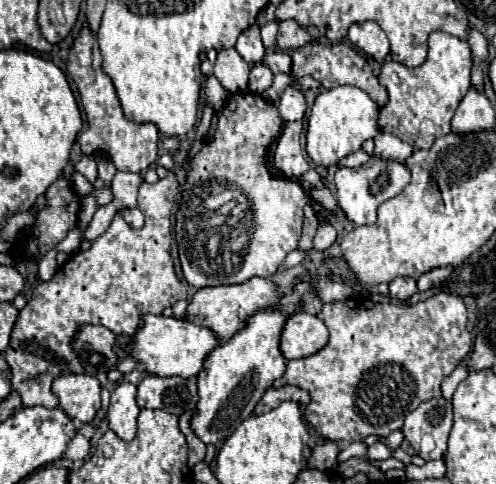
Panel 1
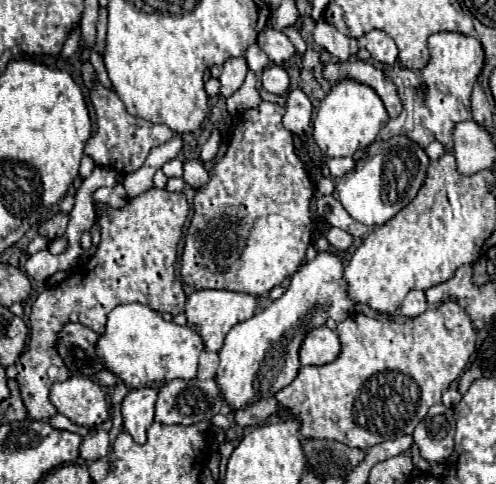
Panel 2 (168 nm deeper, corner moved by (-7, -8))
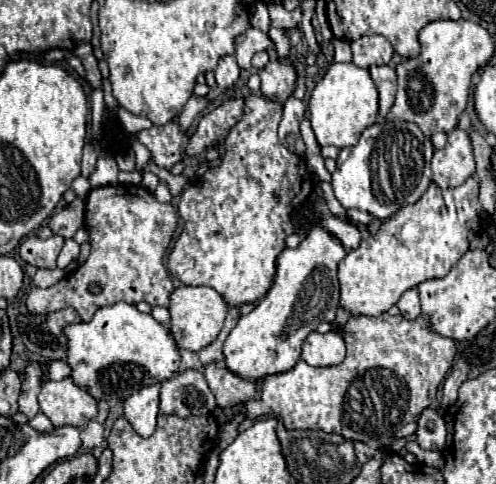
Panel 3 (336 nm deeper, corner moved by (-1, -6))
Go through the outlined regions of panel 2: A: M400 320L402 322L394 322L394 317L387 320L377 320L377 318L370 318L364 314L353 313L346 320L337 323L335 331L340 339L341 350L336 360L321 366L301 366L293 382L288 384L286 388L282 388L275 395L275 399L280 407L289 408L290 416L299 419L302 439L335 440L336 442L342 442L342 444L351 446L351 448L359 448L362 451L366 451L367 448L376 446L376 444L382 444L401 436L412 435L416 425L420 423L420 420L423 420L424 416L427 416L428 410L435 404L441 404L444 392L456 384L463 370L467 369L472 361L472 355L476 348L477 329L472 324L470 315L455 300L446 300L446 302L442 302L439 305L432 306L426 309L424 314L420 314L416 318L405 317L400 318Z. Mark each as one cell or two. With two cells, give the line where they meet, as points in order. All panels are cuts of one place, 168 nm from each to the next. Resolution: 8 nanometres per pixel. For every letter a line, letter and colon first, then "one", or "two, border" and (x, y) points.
A: one

